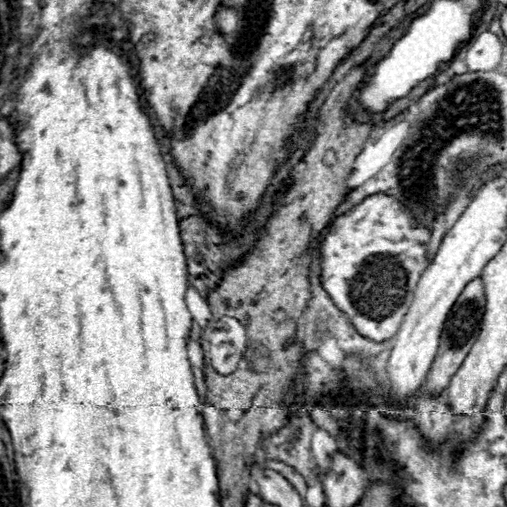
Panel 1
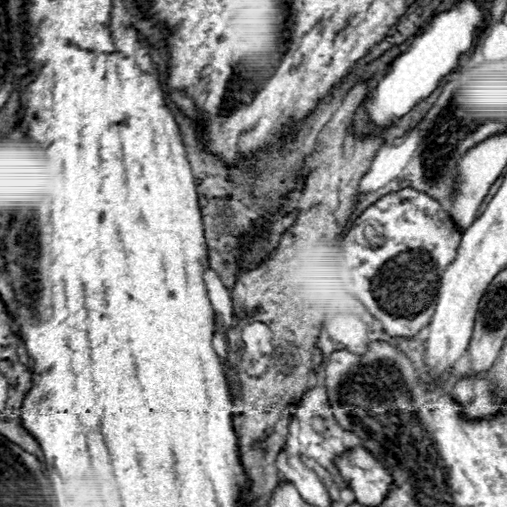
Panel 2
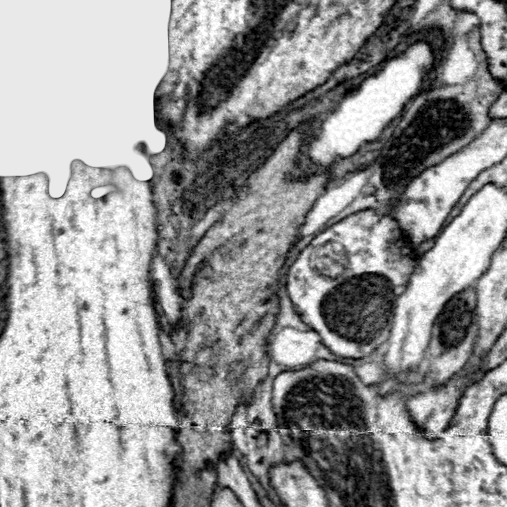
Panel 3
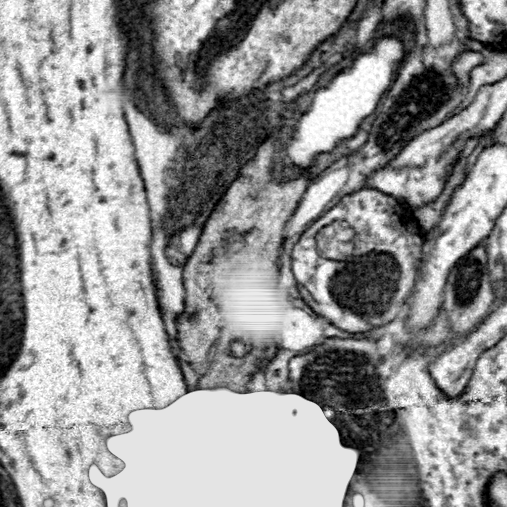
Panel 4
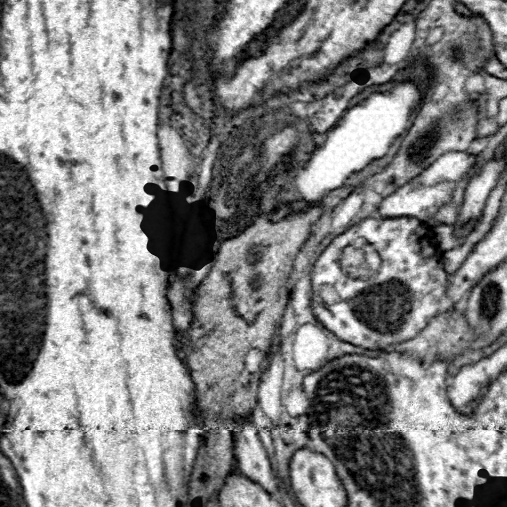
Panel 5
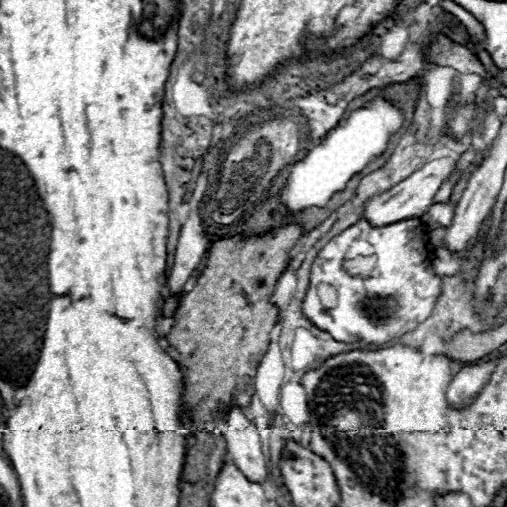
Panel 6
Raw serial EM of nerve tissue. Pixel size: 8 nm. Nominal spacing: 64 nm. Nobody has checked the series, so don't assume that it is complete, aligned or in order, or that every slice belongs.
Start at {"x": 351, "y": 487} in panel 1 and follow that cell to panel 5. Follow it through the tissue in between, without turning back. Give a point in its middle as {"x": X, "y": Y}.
{"x": 319, "y": 488}

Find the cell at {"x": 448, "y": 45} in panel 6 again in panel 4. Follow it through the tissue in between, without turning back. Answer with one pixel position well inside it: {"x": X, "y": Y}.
{"x": 466, "y": 62}

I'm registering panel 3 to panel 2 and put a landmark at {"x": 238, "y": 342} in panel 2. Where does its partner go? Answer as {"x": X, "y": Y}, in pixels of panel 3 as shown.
{"x": 190, "y": 357}

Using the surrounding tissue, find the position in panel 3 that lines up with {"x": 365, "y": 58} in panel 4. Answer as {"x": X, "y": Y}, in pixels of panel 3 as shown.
{"x": 377, "y": 82}

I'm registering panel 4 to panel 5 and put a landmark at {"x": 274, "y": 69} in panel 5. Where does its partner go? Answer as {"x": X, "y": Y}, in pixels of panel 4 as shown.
{"x": 240, "y": 55}

